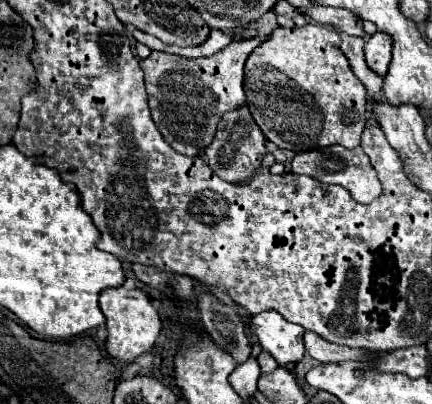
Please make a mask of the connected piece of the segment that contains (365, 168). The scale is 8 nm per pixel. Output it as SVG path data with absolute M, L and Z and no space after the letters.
M327 146L327 148L319 148L319 150L309 150L309 152L297 152L291 162L291 172L311 176L325 184L339 184L339 186L347 188L351 192L351 196L361 204L369 204L369 202L377 200L377 196L381 196L381 184L379 184L377 172L361 148L349 150L343 146Z

